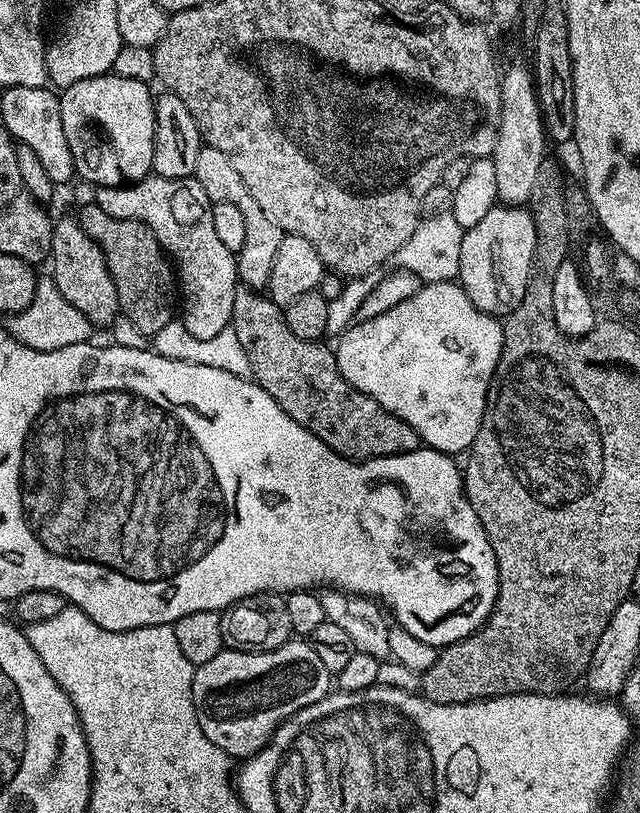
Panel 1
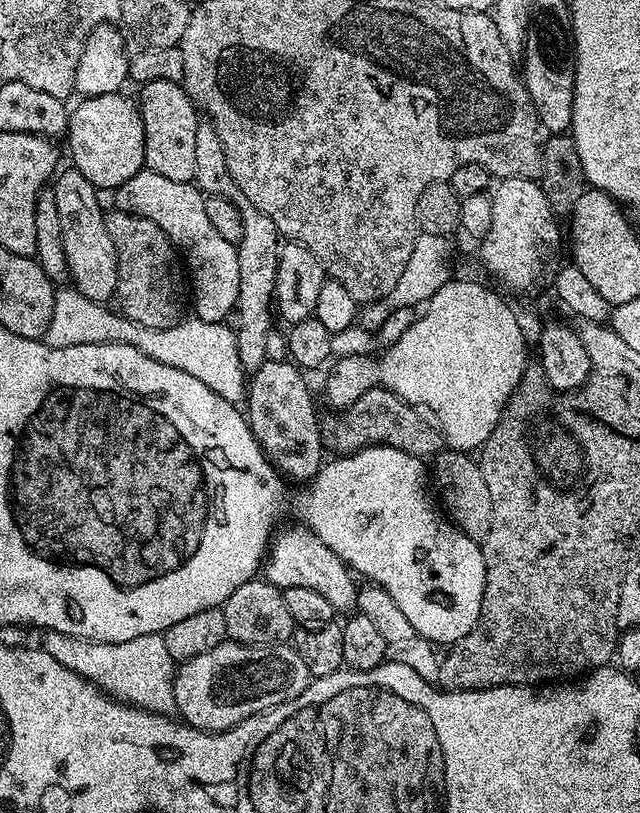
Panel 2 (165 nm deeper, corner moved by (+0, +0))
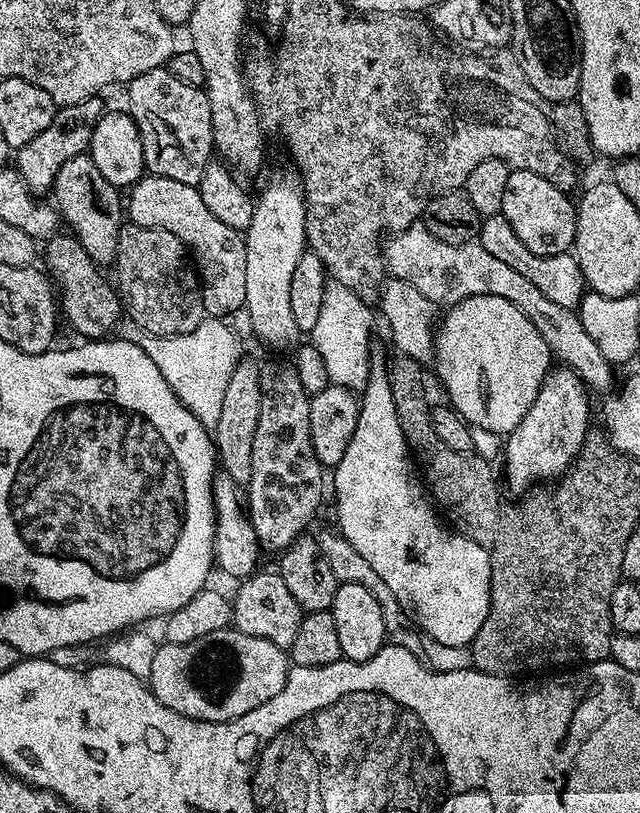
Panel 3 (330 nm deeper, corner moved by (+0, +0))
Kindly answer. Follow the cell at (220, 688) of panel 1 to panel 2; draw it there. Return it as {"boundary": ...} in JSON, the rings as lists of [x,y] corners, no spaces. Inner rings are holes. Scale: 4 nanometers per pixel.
{"boundary":[[[225,642],[177,667],[174,702],[183,723],[201,728],[203,732],[224,732],[254,714],[298,698],[309,683],[306,662],[302,662],[295,647]]]}

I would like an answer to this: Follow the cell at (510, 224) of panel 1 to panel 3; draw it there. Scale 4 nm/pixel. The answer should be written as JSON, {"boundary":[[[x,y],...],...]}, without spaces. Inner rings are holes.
{"boundary":[[[521,168],[509,171],[506,178],[506,194],[502,194],[502,212],[506,222],[514,226],[514,234],[530,250],[539,256],[562,254],[569,251],[575,242],[576,207],[569,193],[546,182],[538,174]]]}

